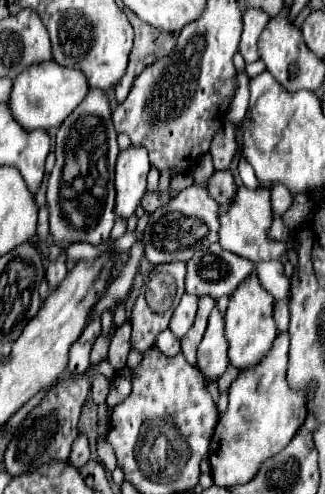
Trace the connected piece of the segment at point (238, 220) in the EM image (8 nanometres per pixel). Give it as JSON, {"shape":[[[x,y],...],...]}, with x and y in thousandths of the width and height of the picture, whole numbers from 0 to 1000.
{"shape":[[[738,377],[726,385],[726,397],[702,421],[677,437],[677,494],[683,502],[702,502],[726,518],[745,518],[769,526],[775,534],[800,534],[806,526],[849,526],[868,522],[883,506],[905,506],[917,498],[917,484],[905,482],[889,490],[843,490],[825,478],[825,466],[837,457],[837,413],[831,413],[831,389],[825,381],[788,381],[763,385],[757,377]]]}

